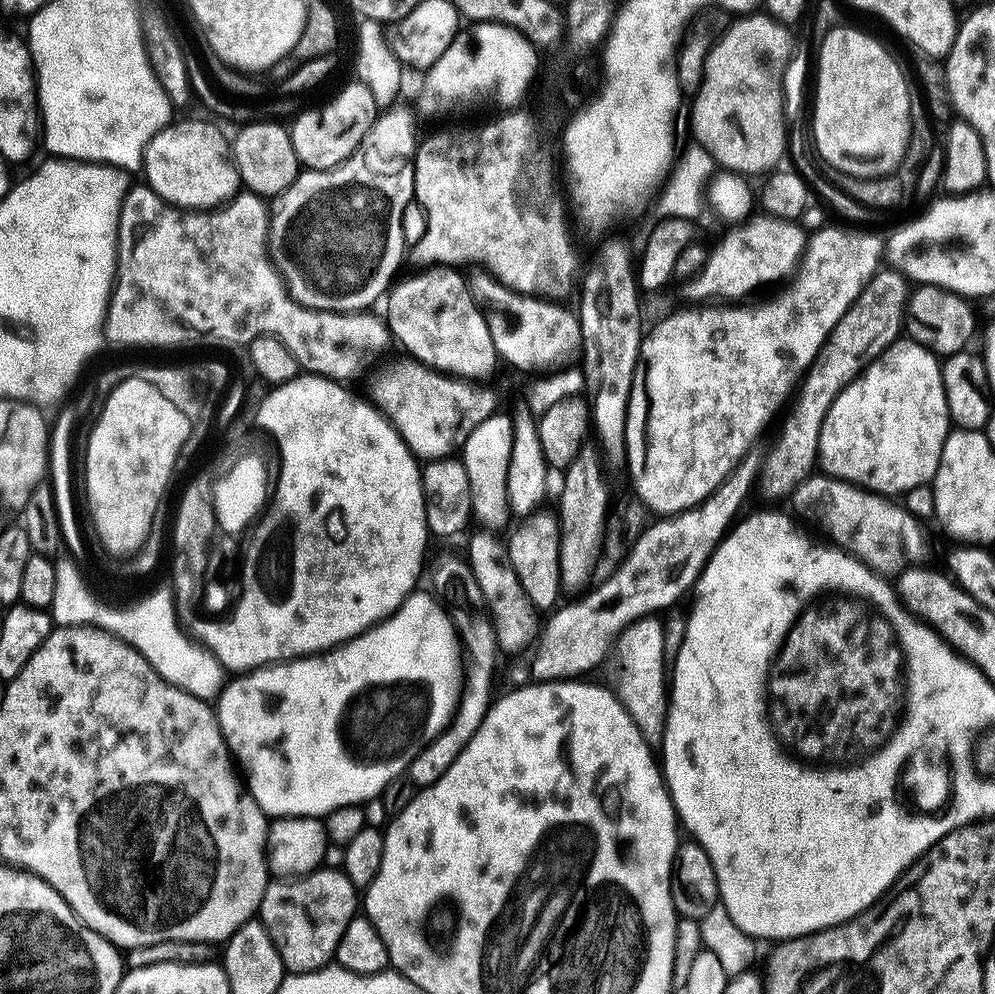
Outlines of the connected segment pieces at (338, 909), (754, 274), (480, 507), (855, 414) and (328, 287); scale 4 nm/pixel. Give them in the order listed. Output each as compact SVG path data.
M321 867L306 876L276 878L269 882L266 886L266 894L262 894L258 919L270 934L285 969L295 974L327 969L333 963L338 942L342 942L342 934L346 926L350 926L350 922L357 914L358 890L352 885L347 874L343 870Z
M767 214L753 215L737 223L720 241L716 249L707 253L704 268L683 285L692 302L740 302L763 284L783 281L797 271L804 254L806 232L799 223Z
M494 414L486 418L466 438L462 449L462 459L466 466L466 474L470 478L470 498L472 499L472 514L475 523L480 523L479 527L484 530L500 530L496 528L507 529L510 521L510 509L508 506L508 471L510 470L510 450L512 449L512 417L505 414Z
M897 338L881 356L876 357L860 375L853 378L842 389L838 394L838 398L834 398L834 402L822 422L822 430L820 431L819 467L827 475L837 480L844 480L847 484L854 484L857 488L863 488L867 491L877 493L885 498L899 497L901 494L914 490L923 484L931 485L932 479L936 477L938 462L942 458L942 446L946 442L950 431L946 394L944 393L944 383L942 382L942 374L940 373L941 367L942 364L938 359L937 353L932 352L929 348L924 348L914 339Z
M411 107L392 108L389 112L381 111L376 120L370 126L368 133L362 138L360 145L352 151L352 156L346 158L338 166L333 168L314 168L301 171L290 187L279 194L271 201L268 213L268 255L272 257L272 264L276 267L280 277L294 300L297 300L303 308L317 308L320 312L363 312L371 309L371 304L376 299L383 297L391 289L397 279L396 271L400 263L406 260L406 245L402 234L402 214L406 206L413 203L416 191L414 190L414 160L418 147L418 135L412 129Z

